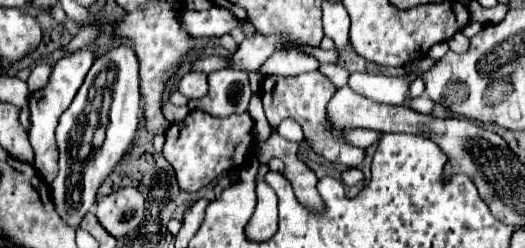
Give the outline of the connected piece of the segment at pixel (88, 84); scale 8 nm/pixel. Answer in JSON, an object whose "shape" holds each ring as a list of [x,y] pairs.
{"shape":[[[120,44],[94,60],[86,82],[80,86],[70,108],[60,116],[56,128],[56,142],[60,152],[60,172],[50,184],[50,196],[58,216],[72,228],[78,228],[84,214],[92,210],[98,200],[98,190],[106,178],[120,164],[140,122],[140,78],[138,56],[132,46]]]}

